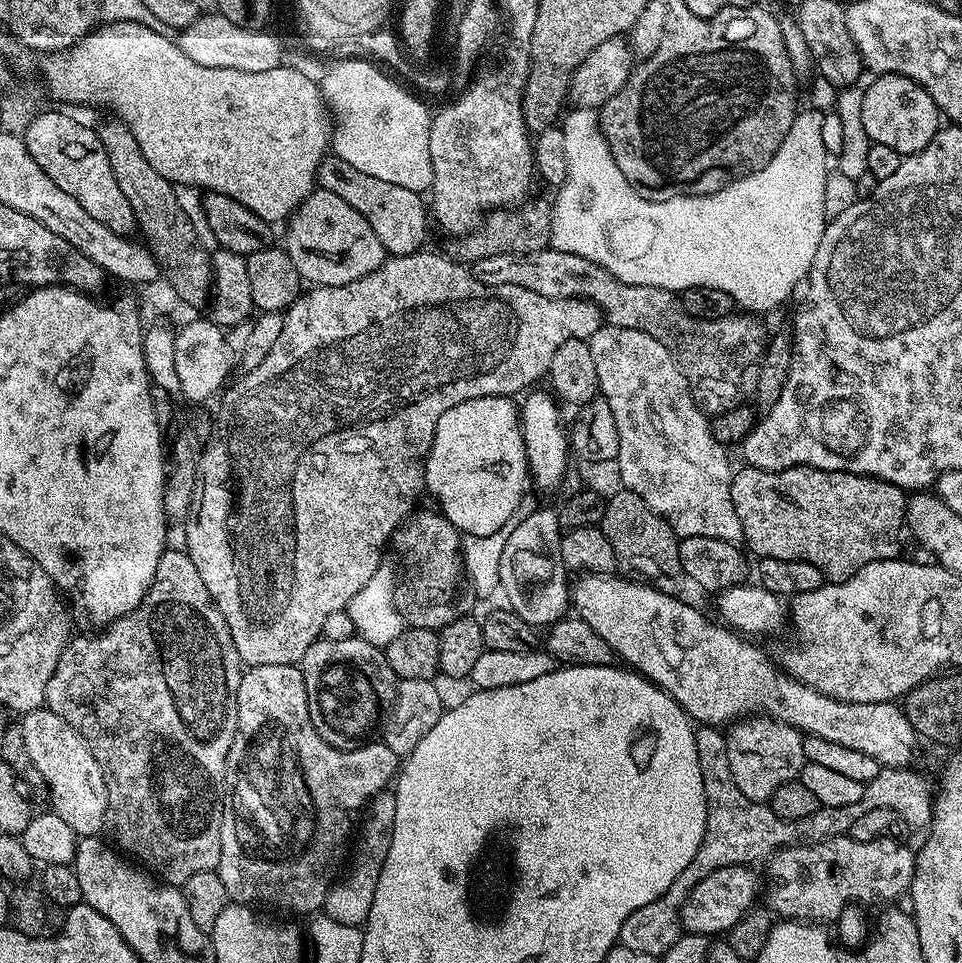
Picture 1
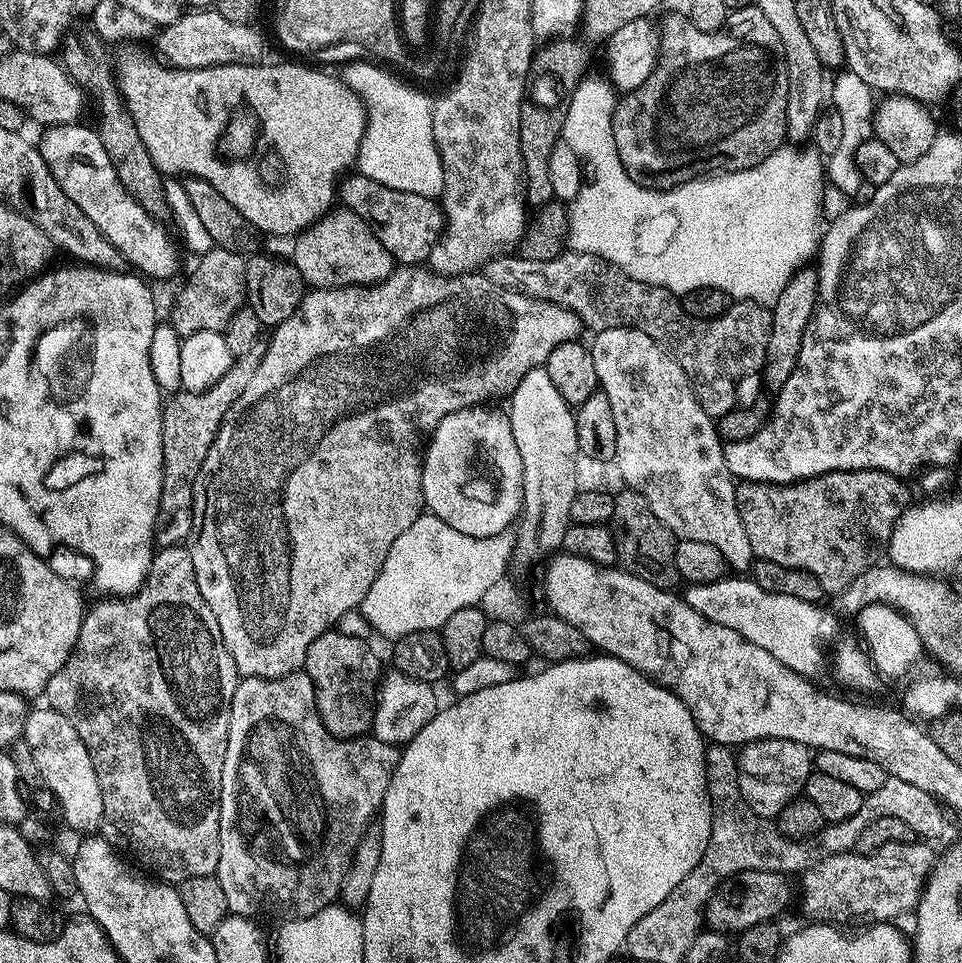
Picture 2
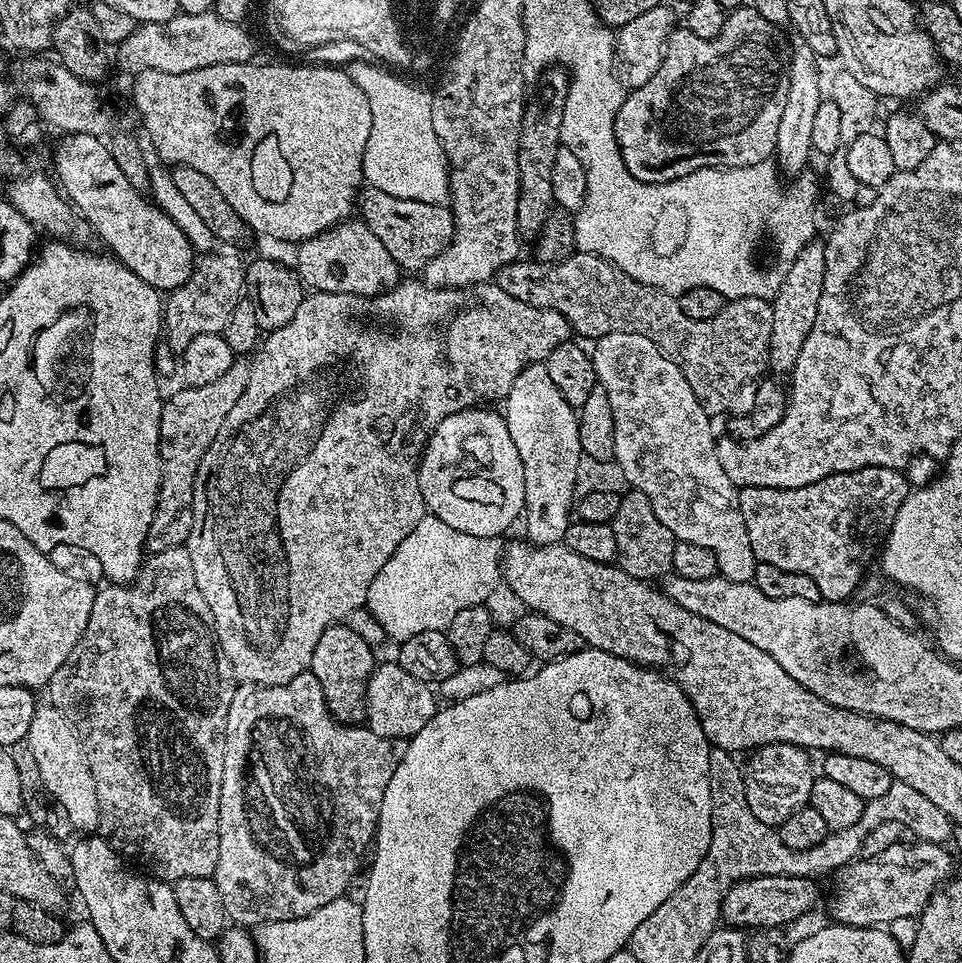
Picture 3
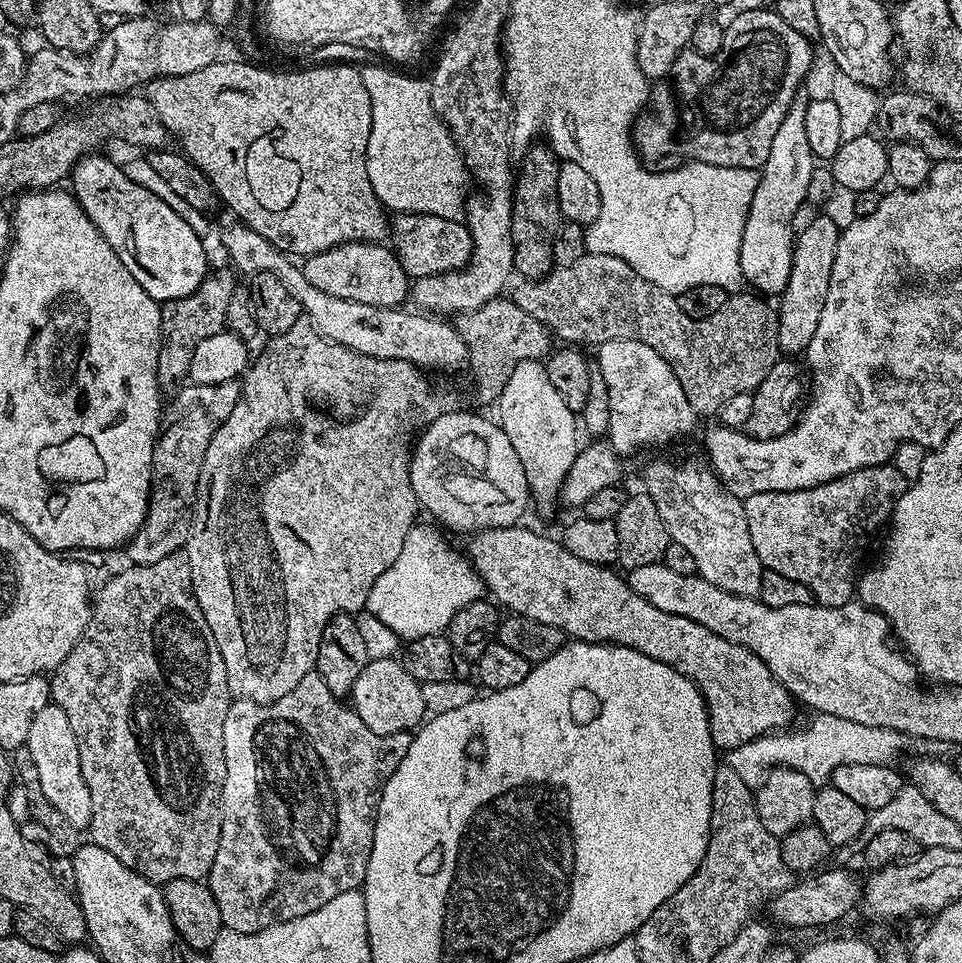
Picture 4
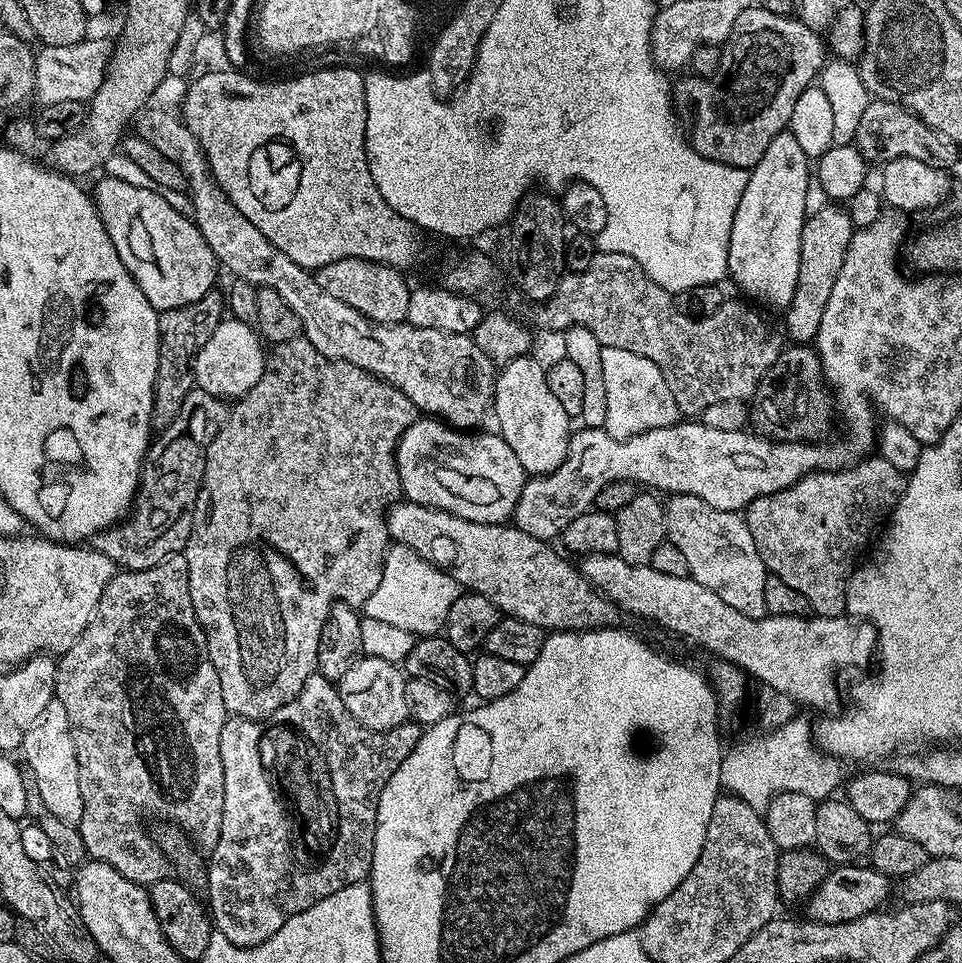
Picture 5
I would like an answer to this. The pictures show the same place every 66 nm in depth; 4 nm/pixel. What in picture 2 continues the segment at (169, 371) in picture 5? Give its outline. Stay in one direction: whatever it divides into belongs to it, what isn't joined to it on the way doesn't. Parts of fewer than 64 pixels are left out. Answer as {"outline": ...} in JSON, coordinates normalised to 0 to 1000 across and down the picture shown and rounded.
{"outline":[[[222,255],[218,261],[211,263],[207,270],[198,291],[186,303],[179,320],[179,341],[187,351],[210,343],[232,345],[239,330],[257,313],[255,267]]]}

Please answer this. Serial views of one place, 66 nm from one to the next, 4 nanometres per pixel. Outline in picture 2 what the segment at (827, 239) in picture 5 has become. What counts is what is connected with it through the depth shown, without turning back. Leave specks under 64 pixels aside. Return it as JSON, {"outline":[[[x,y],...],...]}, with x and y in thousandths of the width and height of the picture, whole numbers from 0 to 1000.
{"outline":[[[837,276],[826,282],[817,293],[817,301],[809,305],[809,314],[800,318],[802,337],[800,339],[800,351],[796,355],[796,372],[792,383],[793,402],[806,409],[817,401],[821,388],[830,381],[830,368],[834,359],[834,351],[838,339],[844,332],[848,323],[848,307],[850,305],[850,285],[848,278]]]}

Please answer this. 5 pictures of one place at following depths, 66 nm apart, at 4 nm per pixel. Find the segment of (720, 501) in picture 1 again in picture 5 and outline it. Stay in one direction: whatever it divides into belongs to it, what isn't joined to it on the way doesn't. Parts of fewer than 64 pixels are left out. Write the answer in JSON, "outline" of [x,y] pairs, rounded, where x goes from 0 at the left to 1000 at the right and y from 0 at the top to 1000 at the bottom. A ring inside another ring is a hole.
{"outline":[[[629,361],[626,363],[626,397],[630,401],[630,438],[627,445],[639,457],[650,457],[656,453],[667,451],[672,447],[684,447],[708,435],[709,429],[705,417],[701,417],[701,409],[696,409],[696,401],[692,401],[692,393],[676,372],[667,372],[667,368],[659,368],[659,363],[642,363]],[[695,514],[690,530],[690,547],[692,549],[693,564],[705,567],[713,579],[715,597],[719,598],[734,613],[742,613],[755,629],[763,629],[767,638],[772,640],[791,641],[796,637],[796,600],[800,597],[798,590],[792,584],[792,575],[788,575],[788,567],[784,567],[784,559],[778,549],[778,541],[769,532],[756,532],[746,530],[730,517],[720,515]]]}

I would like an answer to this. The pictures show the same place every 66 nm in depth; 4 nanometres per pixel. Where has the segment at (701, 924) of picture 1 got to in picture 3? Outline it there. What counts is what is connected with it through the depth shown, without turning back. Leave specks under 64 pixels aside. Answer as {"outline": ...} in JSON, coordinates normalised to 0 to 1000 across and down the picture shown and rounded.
{"outline":[[[785,910],[769,914],[753,929],[752,958],[770,966],[820,962],[847,941],[852,930],[848,918],[847,913],[838,910]]]}

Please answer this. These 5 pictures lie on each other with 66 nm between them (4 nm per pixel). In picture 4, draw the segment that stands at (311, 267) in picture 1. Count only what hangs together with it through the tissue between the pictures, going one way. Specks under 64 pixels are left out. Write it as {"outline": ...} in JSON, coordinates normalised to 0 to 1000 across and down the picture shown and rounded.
{"outline":[[[365,249],[338,262],[332,262],[315,271],[314,281],[322,297],[331,297],[335,305],[356,309],[364,314],[376,314],[380,318],[414,320],[426,307],[426,289],[418,280],[416,270],[406,256],[395,251]]]}

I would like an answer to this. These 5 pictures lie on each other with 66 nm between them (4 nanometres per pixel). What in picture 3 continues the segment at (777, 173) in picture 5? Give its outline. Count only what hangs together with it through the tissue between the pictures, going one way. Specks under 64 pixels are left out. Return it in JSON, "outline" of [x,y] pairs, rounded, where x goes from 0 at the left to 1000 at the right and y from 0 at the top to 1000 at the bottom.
{"outline":[[[824,40],[821,46],[819,76],[821,77],[821,93],[817,93],[817,111],[813,113],[813,127],[809,130],[809,147],[806,165],[810,171],[823,178],[823,181],[835,178],[840,161],[845,161],[843,143],[845,142],[846,121],[849,119],[854,105],[852,98],[852,71],[850,60],[842,48],[834,40]]]}

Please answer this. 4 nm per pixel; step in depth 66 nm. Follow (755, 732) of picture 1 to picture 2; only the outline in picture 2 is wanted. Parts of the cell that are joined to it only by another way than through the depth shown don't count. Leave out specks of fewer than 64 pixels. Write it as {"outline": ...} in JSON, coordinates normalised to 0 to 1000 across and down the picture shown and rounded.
{"outline":[[[781,768],[767,781],[767,809],[771,829],[784,845],[806,849],[822,831],[835,823],[838,808],[846,801],[846,785],[837,773],[820,768]]]}

